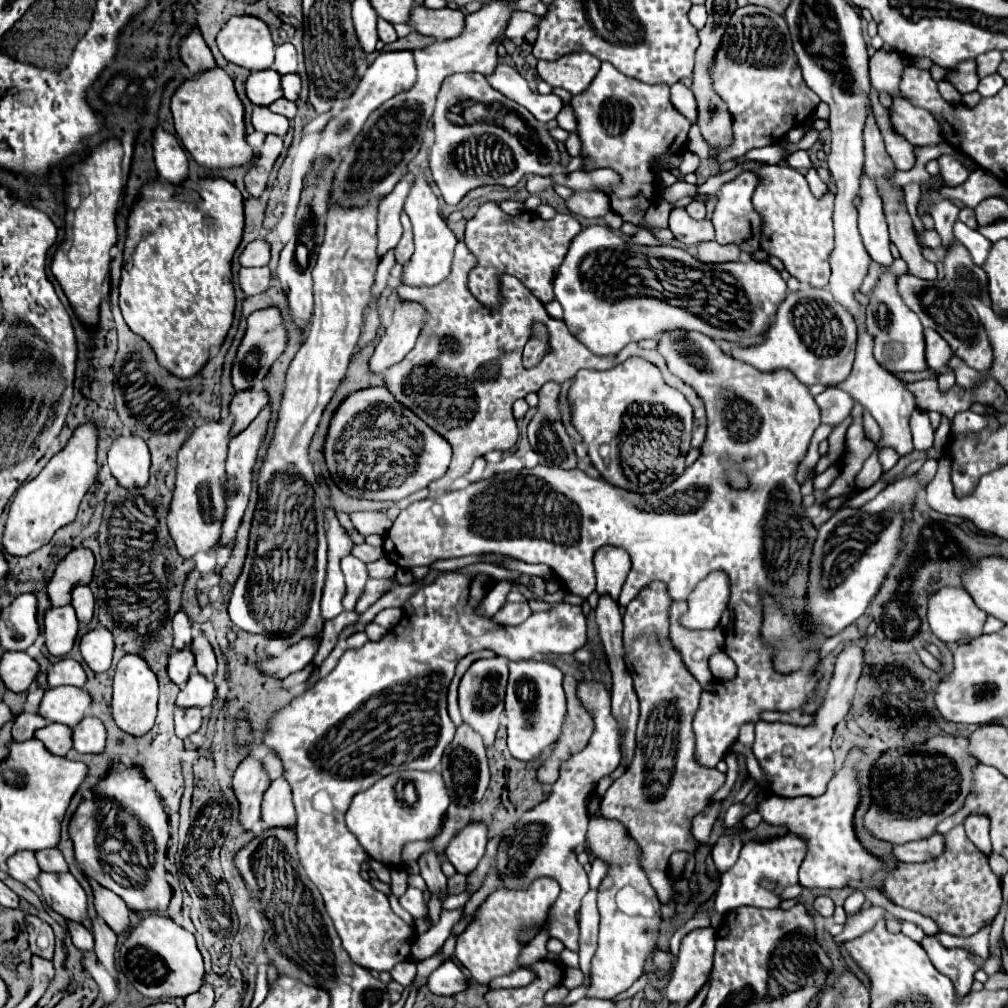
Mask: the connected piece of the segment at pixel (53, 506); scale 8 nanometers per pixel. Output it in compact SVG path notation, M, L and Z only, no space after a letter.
M93 422L79 424L65 448L49 460L41 474L15 492L3 534L3 550L7 554L27 556L47 544L61 526L75 520L81 498L97 480L97 440L99 430Z

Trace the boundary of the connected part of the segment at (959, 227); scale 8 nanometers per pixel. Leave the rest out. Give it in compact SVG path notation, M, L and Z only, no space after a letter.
M957 222L955 224L955 238L967 246L967 250L973 254L973 260L975 264L983 264L987 254L989 254L989 248L991 248L991 242L981 236L977 230L971 230L967 228L963 222Z

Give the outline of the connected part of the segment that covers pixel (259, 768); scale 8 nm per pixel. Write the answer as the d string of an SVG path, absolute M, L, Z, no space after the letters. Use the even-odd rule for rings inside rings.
M245 756L233 776L233 788L241 804L239 820L245 830L251 830L253 824L261 818L261 798L269 784L271 780L263 762L255 756Z

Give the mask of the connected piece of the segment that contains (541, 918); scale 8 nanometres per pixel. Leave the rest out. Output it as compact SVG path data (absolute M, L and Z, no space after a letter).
M540 877L525 890L499 888L485 898L485 902L477 908L475 918L457 938L455 956L469 968L471 976L477 982L491 982L493 978L505 976L517 970L521 964L517 962L521 950L527 942L521 940L523 930L539 930L545 924L547 912L553 900L559 896L559 884L549 877Z

